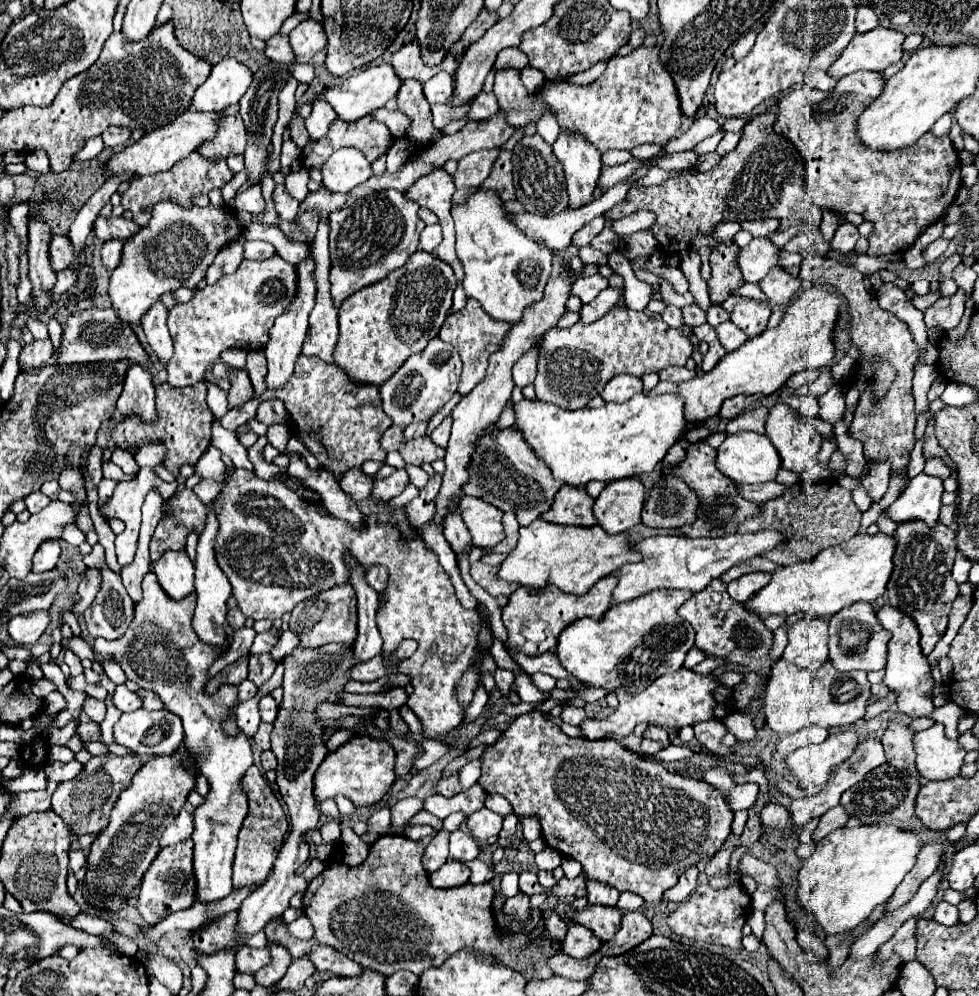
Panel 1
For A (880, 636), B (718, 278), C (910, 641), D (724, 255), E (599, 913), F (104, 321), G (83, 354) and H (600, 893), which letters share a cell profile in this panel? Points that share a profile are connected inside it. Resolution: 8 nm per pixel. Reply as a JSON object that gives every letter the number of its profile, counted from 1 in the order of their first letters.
{"A":1,"B":2,"C":3,"D":2,"E":4,"F":5,"G":5,"H":6}

